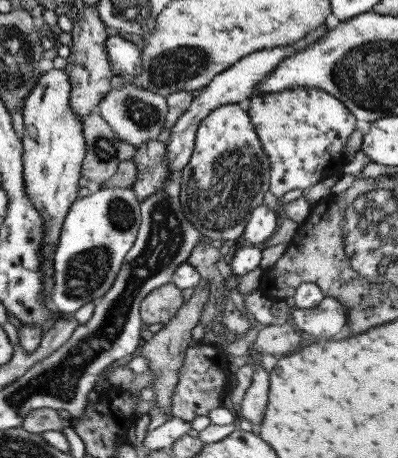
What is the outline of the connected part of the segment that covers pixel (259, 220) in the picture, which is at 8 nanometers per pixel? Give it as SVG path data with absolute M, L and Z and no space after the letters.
M267 205L257 206L246 223L243 236L246 242L261 245L279 228L281 220L280 210L271 210Z

